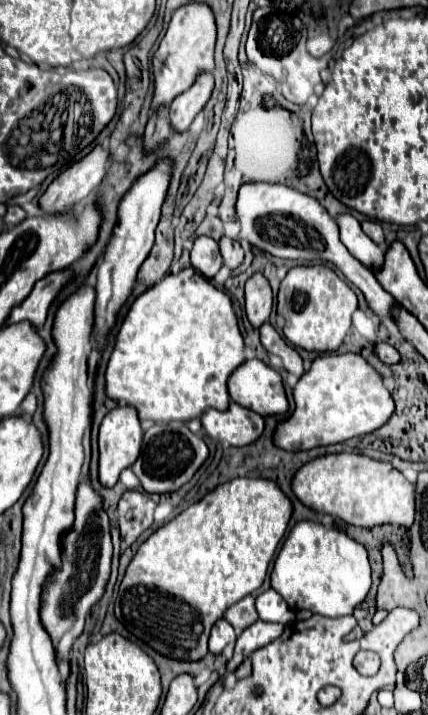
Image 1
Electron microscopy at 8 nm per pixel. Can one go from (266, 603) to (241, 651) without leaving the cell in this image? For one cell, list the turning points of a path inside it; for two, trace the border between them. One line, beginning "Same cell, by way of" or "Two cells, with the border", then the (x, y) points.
Two cells, with the border (257, 618), (260, 618), (262, 621), (267, 621), (268, 623), (279, 623), (284, 626)

